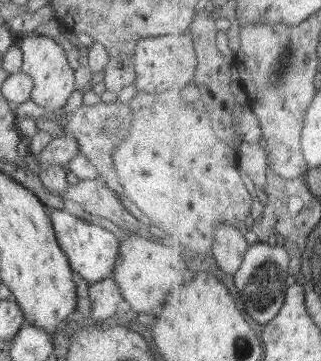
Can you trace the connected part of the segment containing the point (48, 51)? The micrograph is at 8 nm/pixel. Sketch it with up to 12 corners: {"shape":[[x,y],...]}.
{"shape":[[37,33],[18,38],[30,100],[49,111],[76,87],[63,47]]}

